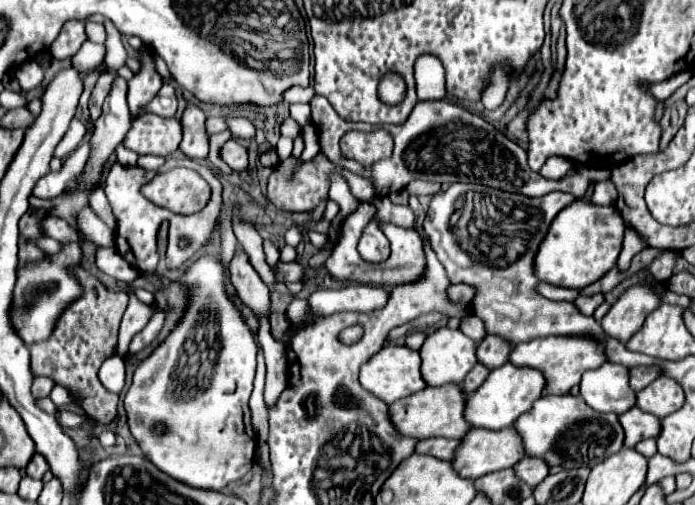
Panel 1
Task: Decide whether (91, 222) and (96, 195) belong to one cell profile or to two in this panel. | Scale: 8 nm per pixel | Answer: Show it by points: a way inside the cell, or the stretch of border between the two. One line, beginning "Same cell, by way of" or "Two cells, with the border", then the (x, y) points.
Two cells, with the border (88, 204), (91, 206), (91, 209), (98, 216), (100, 216), (102, 220), (104, 220), (112, 230), (114, 230)

